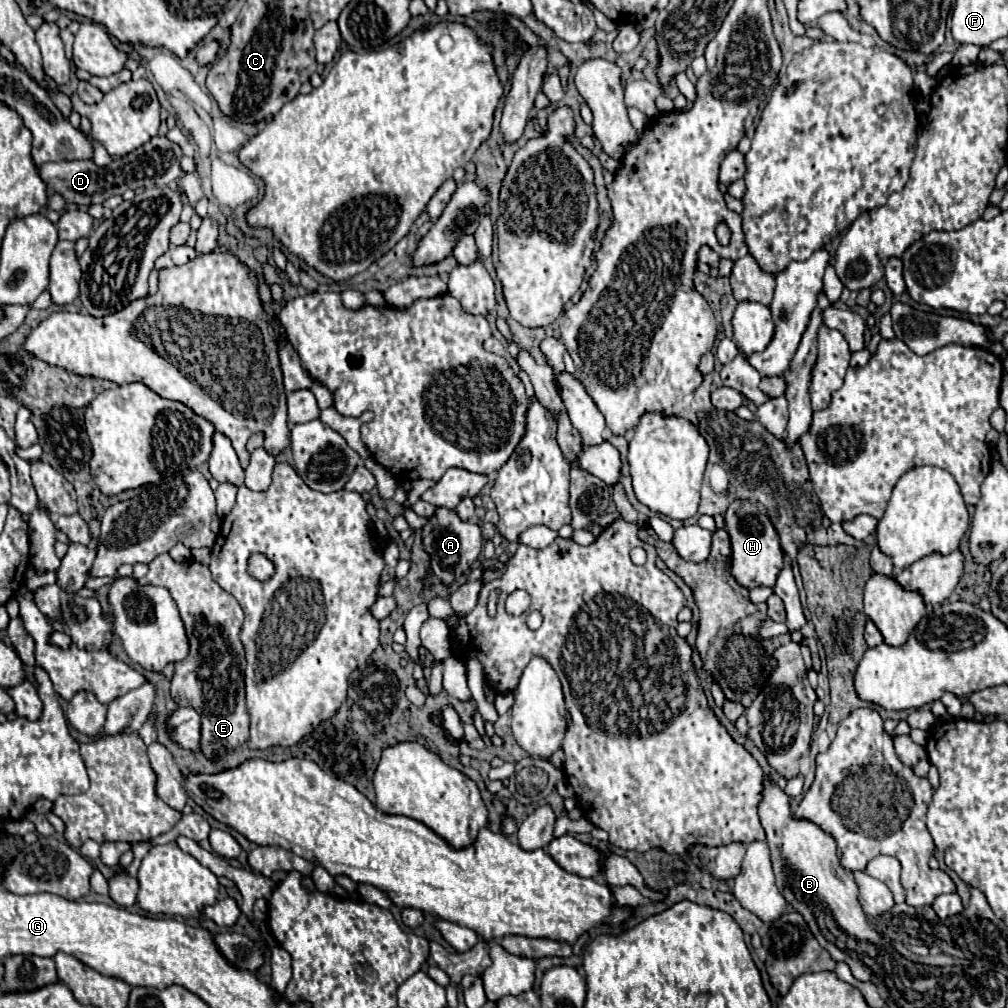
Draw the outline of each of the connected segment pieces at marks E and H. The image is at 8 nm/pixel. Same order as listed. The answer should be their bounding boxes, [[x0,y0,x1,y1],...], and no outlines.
[[144,553,250,759],[726,501,784,589]]

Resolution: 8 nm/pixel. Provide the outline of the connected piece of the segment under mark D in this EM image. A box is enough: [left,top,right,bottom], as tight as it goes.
[38,137,182,207]

